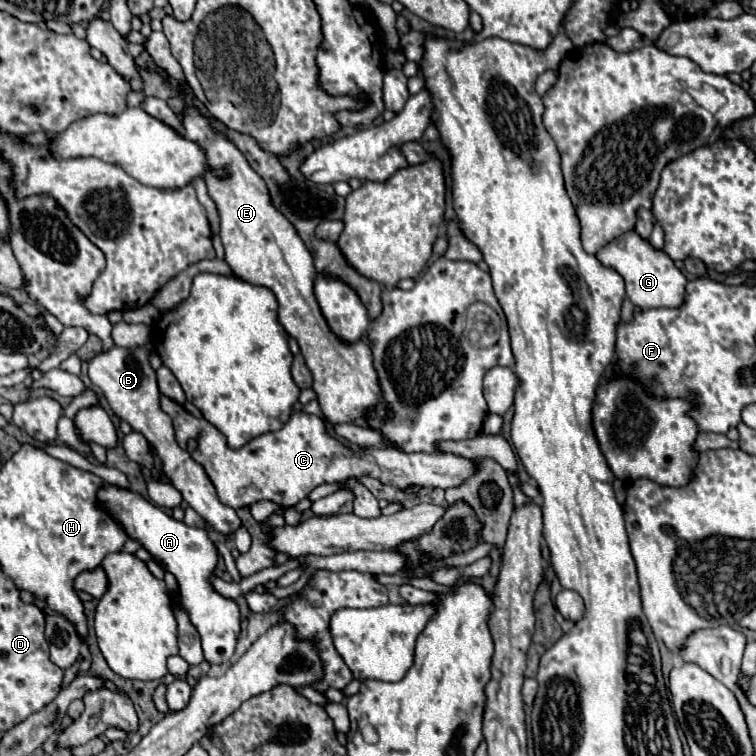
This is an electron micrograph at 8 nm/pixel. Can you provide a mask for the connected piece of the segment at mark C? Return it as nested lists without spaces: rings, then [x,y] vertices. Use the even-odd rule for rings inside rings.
[[[161,394],[159,398],[161,410],[173,420],[175,440],[187,450],[189,438],[197,438],[197,448],[191,450],[191,458],[203,466],[209,480],[213,482],[217,496],[223,504],[231,508],[251,506],[259,500],[271,500],[281,508],[291,508],[299,500],[307,498],[309,492],[325,482],[341,482],[347,478],[371,476],[381,484],[395,486],[399,490],[407,490],[411,486],[417,488],[451,488],[459,486],[465,478],[475,472],[475,462],[469,458],[461,458],[455,454],[425,454],[415,452],[407,454],[399,448],[359,448],[351,450],[341,444],[325,430],[325,422],[319,416],[305,414],[297,410],[291,414],[289,422],[275,432],[261,434],[253,438],[239,450],[231,450],[225,442],[225,436],[209,424],[205,418],[191,416],[181,404]]]

